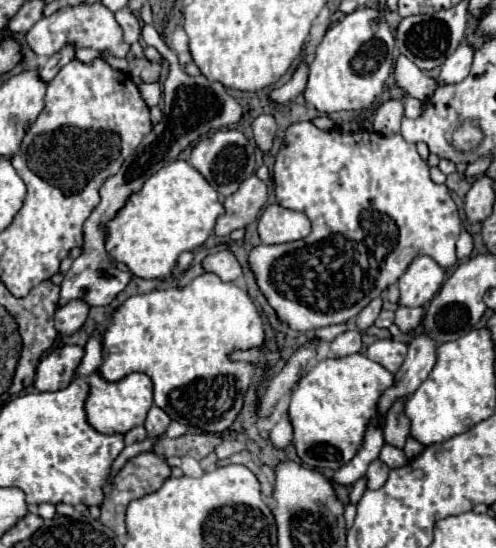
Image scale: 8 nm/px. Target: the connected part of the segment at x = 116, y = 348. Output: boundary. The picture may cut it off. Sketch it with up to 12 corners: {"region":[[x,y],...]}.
{"region":[[202,274],[128,298],[100,374],[150,376],[172,420],[220,434],[258,368],[260,310]]}

